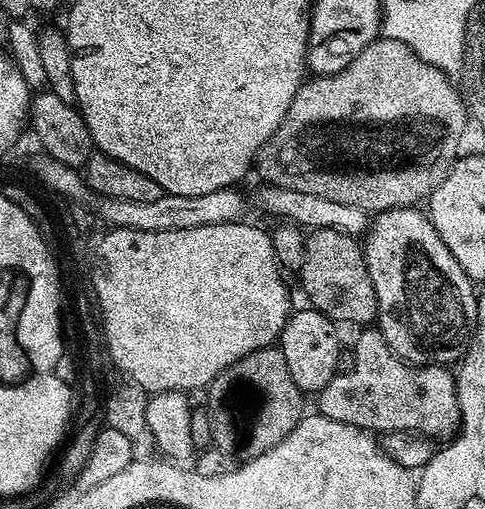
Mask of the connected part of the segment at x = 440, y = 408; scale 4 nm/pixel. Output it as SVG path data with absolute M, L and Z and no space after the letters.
M364 329L360 336L356 339L354 350L356 356L354 357L354 369L345 375L335 375L322 390L318 392L318 399L320 399L320 407L318 407L319 414L325 415L330 421L342 421L351 427L358 427L362 431L369 433L387 433L387 432L401 432L401 433L419 433L422 436L427 436L432 441L444 441L449 437L455 436L460 426L460 410L458 409L458 397L456 396L456 377L455 374L447 366L444 365L413 365L405 363L403 359L399 359L386 345L384 335L379 329Z

